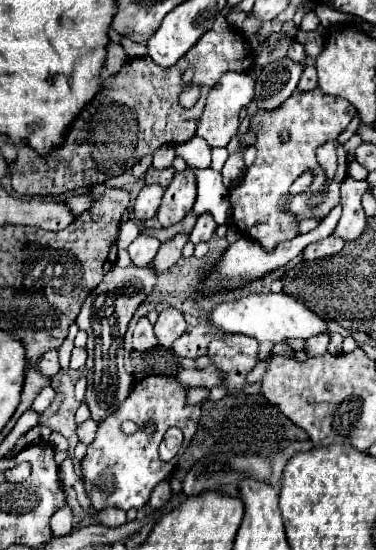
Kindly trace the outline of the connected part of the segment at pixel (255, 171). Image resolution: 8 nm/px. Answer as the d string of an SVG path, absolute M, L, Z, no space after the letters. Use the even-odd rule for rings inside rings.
M315 88L311 92L295 90L295 94L291 94L291 98L287 98L287 102L283 102L283 106L279 106L279 110L273 110L271 114L263 114L263 110L257 110L257 114L253 116L251 126L249 126L251 130L259 132L259 138L255 142L257 160L251 168L245 170L243 178L229 192L229 200L233 206L231 220L239 230L243 230L241 232L243 236L255 238L257 242L261 242L261 246L265 246L267 250L273 250L275 244L297 236L293 216L325 218L331 212L331 208L335 208L339 204L339 186L341 186L343 178L347 176L347 156L345 156L345 150L341 144L337 144L337 148L335 148L337 174L329 186L325 202L317 208L309 208L307 200L311 198L311 194L315 190L323 188L323 184L325 184L325 170L317 162L317 148L325 142L335 142L353 116L355 116L355 108L347 100L327 96L319 88ZM281 130L289 130L289 140L285 144L279 140ZM303 172L313 174L313 182L311 182L309 190L293 196L289 202L289 212L281 212L277 208L279 198L289 190L289 186Z

